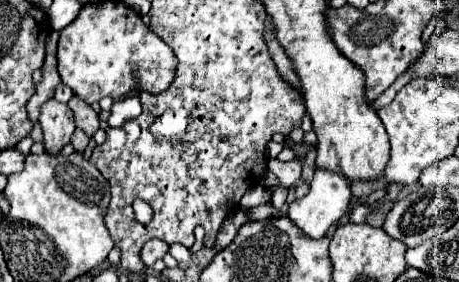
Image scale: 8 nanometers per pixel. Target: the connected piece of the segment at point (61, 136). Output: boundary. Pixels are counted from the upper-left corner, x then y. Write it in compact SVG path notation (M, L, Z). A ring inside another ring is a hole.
M54 98L42 104L40 126L44 132L46 152L50 152L50 154L58 154L60 148L70 142L70 138L76 130L72 110L66 104L56 102Z

